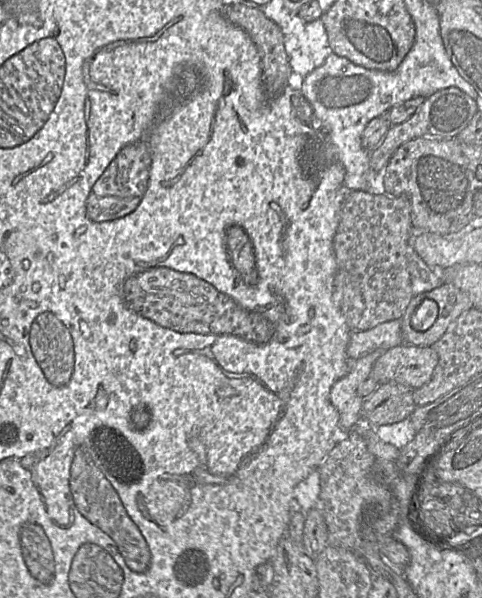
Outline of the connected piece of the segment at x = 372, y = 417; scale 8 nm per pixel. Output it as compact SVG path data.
M388 382L363 398L361 417L372 426L393 424L408 418L416 408L412 388Z

